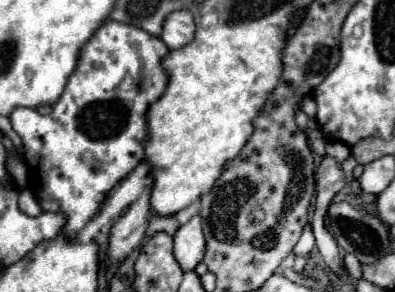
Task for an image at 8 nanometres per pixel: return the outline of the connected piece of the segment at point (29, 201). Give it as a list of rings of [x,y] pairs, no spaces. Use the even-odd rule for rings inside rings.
[[[26,189],[26,191],[20,191],[18,207],[20,207],[20,211],[22,211],[22,213],[32,215],[32,217],[36,217],[36,215],[40,215],[40,213],[42,213],[42,209],[40,209],[40,205],[38,205],[38,201],[36,201],[34,193],[32,193],[32,191],[28,191],[28,189]]]

